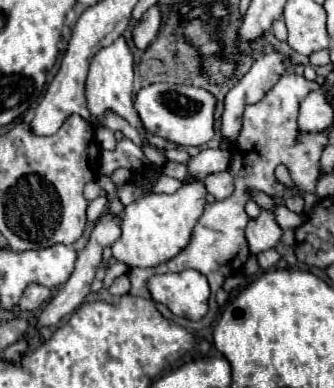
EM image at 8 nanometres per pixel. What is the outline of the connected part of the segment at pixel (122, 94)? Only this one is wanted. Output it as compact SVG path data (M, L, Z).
M122 35L118 37L110 47L102 47L102 51L98 51L94 55L94 59L90 61L90 73L88 73L88 81L86 81L86 99L88 99L88 109L94 117L100 117L106 109L116 111L118 115L122 115L128 123L132 123L150 143L158 145L158 147L166 147L166 149L174 149L174 143L168 143L162 137L154 137L144 133L144 129L140 127L140 119L132 107L132 77L134 77L134 55L132 55L132 47L130 41Z

